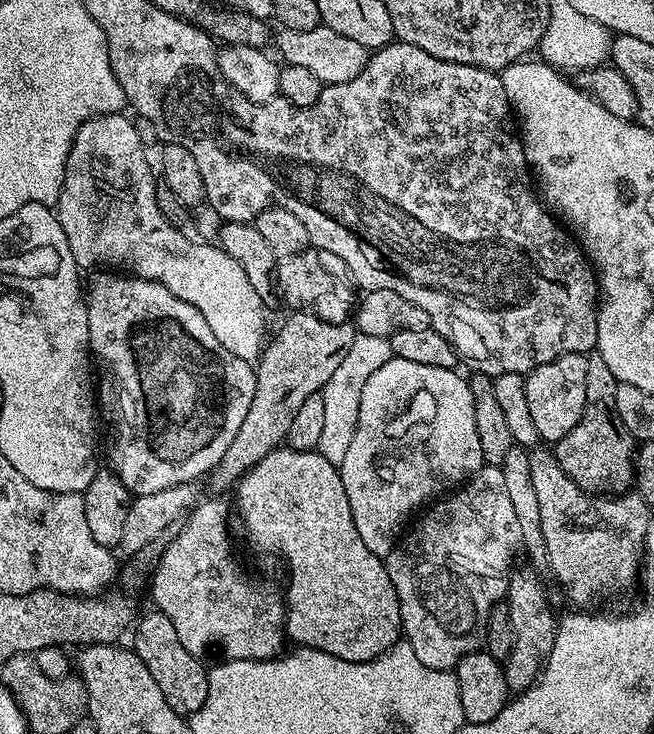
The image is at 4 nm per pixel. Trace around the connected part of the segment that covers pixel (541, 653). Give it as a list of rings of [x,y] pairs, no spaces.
[[[531,567],[513,571],[508,581],[508,617],[514,630],[514,644],[510,646],[510,654],[503,660],[504,677],[508,683],[509,693],[519,694],[526,691],[540,678],[544,662],[548,659],[548,651],[554,646],[557,617],[552,617],[552,608],[548,605],[548,596],[544,593],[544,584],[531,572]]]

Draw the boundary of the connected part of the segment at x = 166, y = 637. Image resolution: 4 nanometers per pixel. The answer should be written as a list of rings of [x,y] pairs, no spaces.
[[[152,610],[149,616],[141,615],[135,625],[136,644],[134,651],[142,662],[146,662],[146,670],[158,682],[158,690],[162,690],[162,698],[170,702],[170,710],[174,710],[178,715],[188,718],[196,712],[206,702],[206,690],[208,689],[208,673],[205,665],[178,642],[178,634],[174,630],[174,625],[170,623],[170,618],[158,610]]]

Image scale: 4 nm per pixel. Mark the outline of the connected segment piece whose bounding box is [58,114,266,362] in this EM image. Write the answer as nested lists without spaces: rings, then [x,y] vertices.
[[[117,114],[115,116],[102,115],[90,118],[78,130],[78,134],[72,143],[70,154],[66,158],[66,170],[64,171],[64,181],[60,191],[58,215],[62,230],[66,230],[66,242],[70,242],[70,254],[74,254],[74,262],[77,268],[81,270],[96,270],[103,266],[108,270],[119,270],[121,273],[138,276],[142,280],[153,280],[162,286],[166,286],[166,290],[170,290],[170,294],[182,298],[182,302],[190,302],[190,306],[194,306],[194,310],[198,310],[198,314],[202,314],[202,318],[206,318],[206,322],[210,325],[210,330],[214,330],[214,334],[218,337],[218,342],[222,342],[222,346],[226,346],[226,350],[230,350],[230,354],[238,354],[238,358],[249,362],[259,361],[260,355],[266,347],[266,336],[264,338],[265,301],[260,300],[258,298],[258,290],[254,290],[254,286],[250,286],[250,278],[246,278],[246,270],[242,270],[242,266],[238,266],[238,262],[234,262],[234,258],[226,255],[223,248],[215,243],[212,243],[213,245],[195,244],[194,241],[188,240],[192,238],[189,238],[174,226],[170,226],[170,222],[166,222],[166,218],[162,218],[162,210],[158,210],[158,202],[156,201],[157,173],[154,171],[153,165],[152,168],[148,165],[148,156],[144,153],[144,144],[140,141],[139,130],[126,117],[127,115]]]

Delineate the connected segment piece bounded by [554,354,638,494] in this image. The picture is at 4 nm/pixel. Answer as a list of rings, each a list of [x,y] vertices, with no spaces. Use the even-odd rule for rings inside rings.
[[[599,354],[588,356],[586,366],[586,406],[582,410],[582,418],[578,418],[578,426],[566,434],[554,445],[554,459],[563,472],[577,484],[580,491],[589,494],[624,494],[627,488],[631,489],[634,484],[634,461],[638,456],[637,441],[632,439],[632,435],[626,430],[626,426],[618,418],[616,413],[616,395],[620,381],[614,378],[610,366],[602,362]]]

